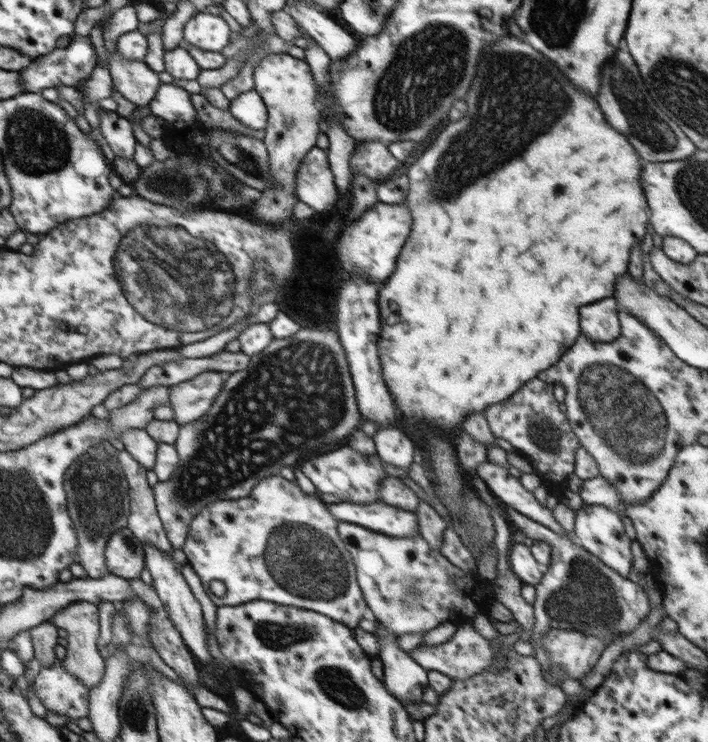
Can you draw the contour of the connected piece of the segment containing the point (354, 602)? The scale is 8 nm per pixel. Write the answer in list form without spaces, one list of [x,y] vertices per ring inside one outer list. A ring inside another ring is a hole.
[[[279,474],[260,479],[256,486],[253,486],[252,492],[247,497],[237,500],[214,501],[196,514],[188,528],[189,531],[182,550],[186,553],[187,562],[194,567],[194,570],[200,577],[206,594],[212,599],[212,603],[218,608],[222,606],[238,606],[255,600],[268,600],[268,602],[276,602],[276,604],[284,604],[284,606],[296,606],[296,608],[314,610],[316,613],[328,616],[328,618],[332,618],[332,620],[340,622],[348,628],[356,629],[358,622],[366,617],[367,605],[357,581],[357,572],[351,553],[348,552],[347,546],[340,538],[338,532],[339,521],[328,512],[327,505],[324,506],[324,504],[326,503],[320,498],[304,493],[297,482],[288,481]],[[212,580],[220,580],[220,582],[224,583],[226,592],[223,596],[216,596],[212,593],[210,589],[210,582]]]

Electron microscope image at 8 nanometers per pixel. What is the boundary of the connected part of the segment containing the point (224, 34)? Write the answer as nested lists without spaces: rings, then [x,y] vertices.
[[[199,12],[183,28],[183,43],[220,53],[231,41],[229,24],[220,15]]]

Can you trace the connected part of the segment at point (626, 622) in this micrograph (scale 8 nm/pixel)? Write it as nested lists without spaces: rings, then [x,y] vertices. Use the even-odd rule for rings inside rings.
[[[505,508],[506,518],[516,529],[528,538],[542,541],[551,546],[551,561],[542,575],[541,581],[535,585],[536,600],[534,610],[534,628],[528,640],[535,650],[534,658],[541,664],[543,674],[551,668],[547,654],[541,645],[544,631],[550,629],[579,629],[584,634],[605,638],[613,642],[617,636],[628,635],[651,612],[648,595],[644,589],[628,578],[621,577],[615,570],[604,564],[597,556],[588,552],[582,545],[550,530],[547,526],[532,520],[514,510]],[[622,634],[622,636],[621,636]]]

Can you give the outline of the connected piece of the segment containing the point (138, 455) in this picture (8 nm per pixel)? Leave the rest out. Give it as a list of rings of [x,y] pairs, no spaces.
[[[130,428],[121,433],[120,441],[125,450],[130,453],[146,470],[152,471],[156,463],[158,443],[145,429]]]

